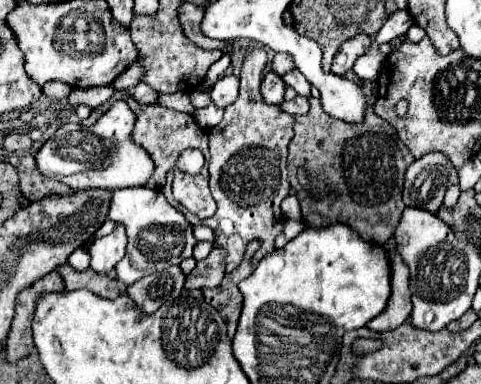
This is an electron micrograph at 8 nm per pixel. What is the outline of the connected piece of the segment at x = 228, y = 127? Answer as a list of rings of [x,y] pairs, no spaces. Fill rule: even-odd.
[[[249,46],[247,48],[247,54],[245,54],[245,60],[243,60],[243,66],[241,66],[241,88],[239,88],[239,96],[237,100],[227,106],[223,110],[223,120],[211,128],[209,132],[209,152],[211,152],[211,164],[209,164],[209,172],[211,172],[211,180],[209,180],[209,188],[211,188],[211,194],[217,202],[217,212],[211,216],[211,218],[195,218],[195,214],[189,214],[189,212],[180,205],[172,194],[172,182],[174,179],[174,172],[169,171],[166,177],[165,185],[161,192],[165,194],[167,201],[179,211],[181,211],[191,224],[205,224],[209,228],[215,230],[217,234],[217,240],[215,244],[223,246],[227,250],[227,272],[235,270],[239,266],[239,262],[243,260],[243,254],[245,254],[245,248],[249,242],[253,240],[259,240],[261,246],[259,246],[259,252],[257,252],[257,260],[261,260],[265,254],[271,254],[275,250],[273,246],[273,240],[279,232],[283,232],[283,214],[281,214],[281,200],[289,194],[289,180],[287,180],[287,146],[293,138],[293,116],[291,114],[285,114],[279,110],[279,106],[267,106],[263,100],[261,100],[261,94],[259,94],[259,84],[261,84],[261,74],[263,74],[263,68],[267,64],[267,52],[263,48],[253,48]]]

